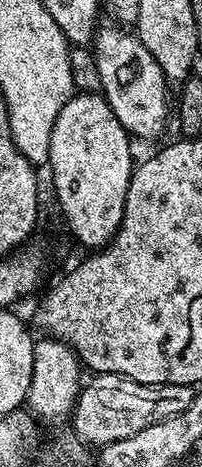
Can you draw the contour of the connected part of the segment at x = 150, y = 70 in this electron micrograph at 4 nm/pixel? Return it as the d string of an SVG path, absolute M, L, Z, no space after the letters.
M115 25L110 26L100 26L96 30L93 40L93 54L97 61L97 73L101 73L101 85L103 86L101 94L107 100L109 109L113 109L113 117L117 117L117 121L121 121L121 125L128 135L136 140L155 139L162 133L163 126L167 123L168 81L161 73L161 65L157 65L157 61L153 61L153 53L149 53L149 49L145 49L145 45L140 41L138 34L126 35L123 32L126 30Z

